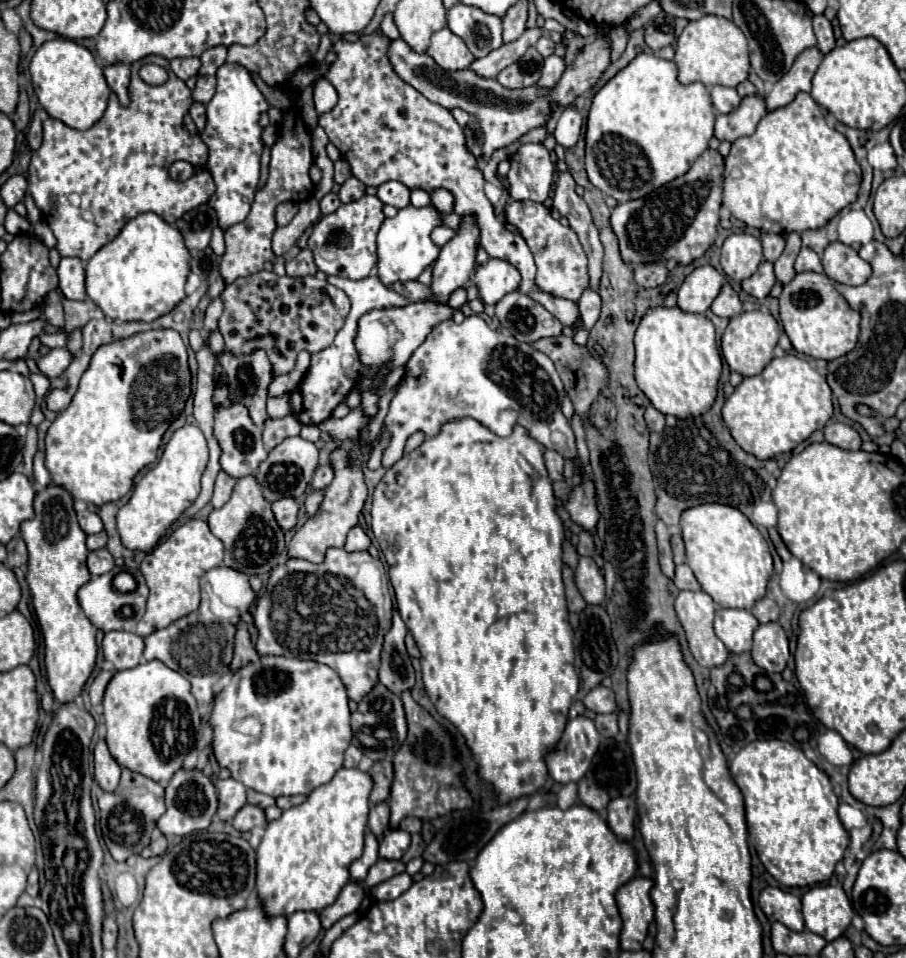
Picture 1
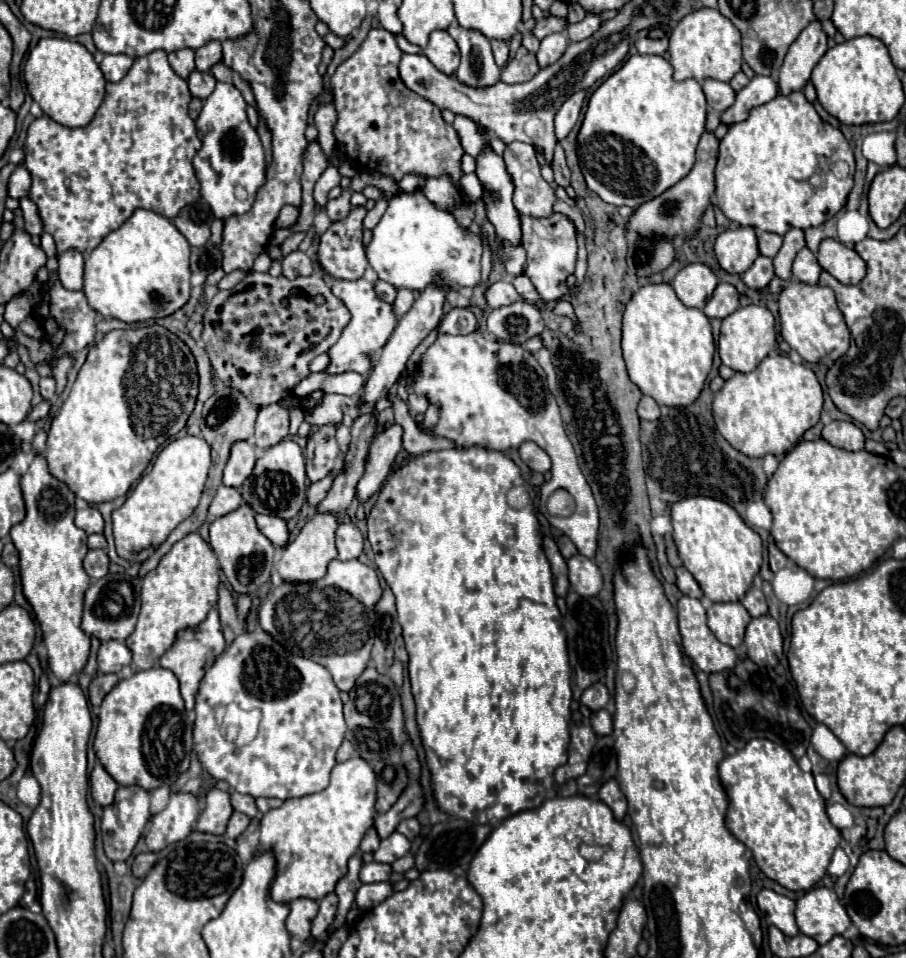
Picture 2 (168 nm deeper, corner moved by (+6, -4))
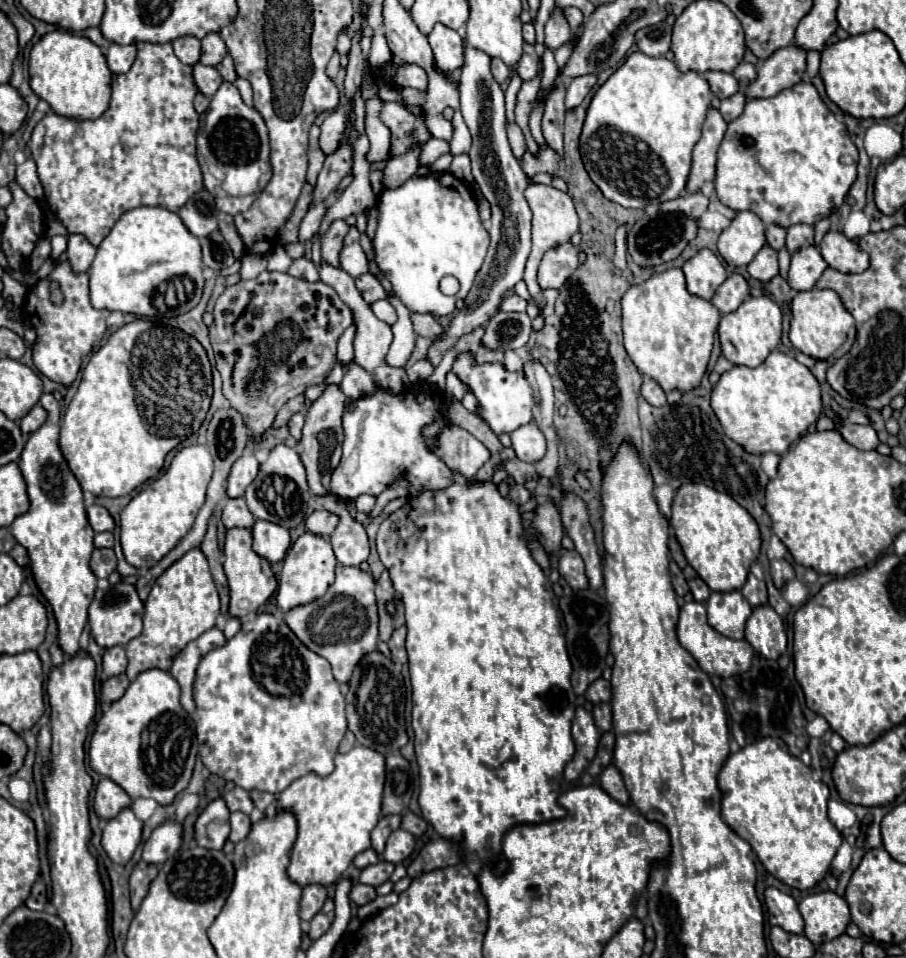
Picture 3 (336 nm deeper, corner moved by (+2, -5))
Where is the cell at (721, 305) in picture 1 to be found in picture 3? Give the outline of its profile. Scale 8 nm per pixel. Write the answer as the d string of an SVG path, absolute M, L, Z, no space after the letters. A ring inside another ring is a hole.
M732 273L714 293L712 303L720 309L722 315L732 313L740 307L740 303L744 301L744 297L748 295L748 283L742 275Z

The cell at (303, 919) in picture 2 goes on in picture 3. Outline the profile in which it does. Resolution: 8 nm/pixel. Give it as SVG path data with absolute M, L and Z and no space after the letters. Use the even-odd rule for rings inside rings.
M306 885L300 901L300 917L304 921L310 921L322 909L326 897L328 897L328 889L324 885Z

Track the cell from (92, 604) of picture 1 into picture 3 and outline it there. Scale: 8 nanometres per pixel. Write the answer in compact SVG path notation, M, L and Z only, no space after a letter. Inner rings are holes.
M120 581L116 585L110 585L108 589L96 589L94 601L88 609L88 625L96 643L108 649L114 645L126 645L130 639L138 637L142 633L142 615L144 615L144 605L138 599L136 587Z

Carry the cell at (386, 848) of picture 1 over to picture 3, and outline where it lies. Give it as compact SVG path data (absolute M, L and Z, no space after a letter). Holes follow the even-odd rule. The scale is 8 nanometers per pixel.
M396 829L386 841L386 851L382 853L382 859L390 863L402 863L412 853L412 849L414 849L412 833L404 829Z

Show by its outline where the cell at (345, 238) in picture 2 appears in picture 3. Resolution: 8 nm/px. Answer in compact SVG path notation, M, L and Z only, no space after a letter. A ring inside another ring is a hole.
M350 227L348 235L344 239L344 247L340 253L340 265L352 277L368 273L368 261L366 261L362 247L360 247L360 233L356 227Z

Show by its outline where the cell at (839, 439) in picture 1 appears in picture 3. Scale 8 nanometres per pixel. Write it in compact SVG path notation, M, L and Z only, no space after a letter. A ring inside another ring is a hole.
M846 423L840 429L840 435L854 445L856 449L876 449L880 445L876 431L870 425L854 425L854 423Z

